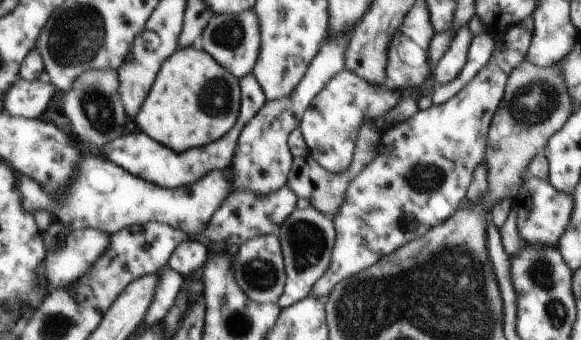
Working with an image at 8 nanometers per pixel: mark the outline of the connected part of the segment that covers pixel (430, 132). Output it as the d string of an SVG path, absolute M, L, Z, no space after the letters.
M513 25L506 28L502 37L496 41L495 50L485 68L461 92L439 105L425 103L423 109L409 120L397 124L391 130L383 131L375 160L363 168L355 180L351 180L345 192L345 202L339 206L337 214L331 217L336 232L331 264L327 272L313 285L311 295L322 301L327 300L338 282L376 265L383 257L407 242L423 237L430 228L443 224L456 213L461 200L466 197L475 170L481 162L486 162L488 128L503 100L507 79L526 58L531 39L532 33L523 26Z

